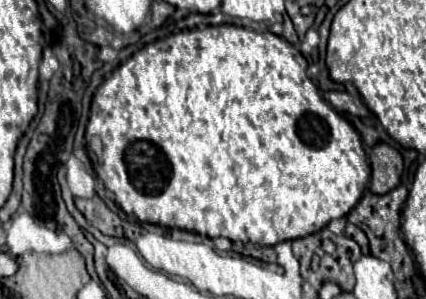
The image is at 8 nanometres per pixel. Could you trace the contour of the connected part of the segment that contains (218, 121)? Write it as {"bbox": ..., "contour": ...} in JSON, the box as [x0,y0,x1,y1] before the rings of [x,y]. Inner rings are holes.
{"bbox":[86,25,370,245],"contour":[[[210,25],[203,29],[200,27],[194,29],[186,29],[179,31],[170,36],[156,40],[150,45],[146,45],[144,49],[140,49],[138,53],[134,53],[130,59],[126,59],[124,63],[120,63],[112,75],[108,79],[102,81],[102,85],[96,89],[94,97],[92,97],[92,107],[90,107],[90,119],[88,119],[88,127],[86,127],[86,149],[88,149],[88,157],[94,165],[94,171],[96,175],[102,179],[104,187],[110,189],[114,193],[114,201],[126,211],[126,213],[134,213],[140,221],[146,221],[146,223],[158,223],[158,225],[164,225],[170,229],[180,229],[185,231],[196,231],[200,233],[202,237],[210,237],[210,239],[216,239],[216,237],[228,237],[232,243],[236,241],[242,241],[248,239],[250,243],[256,243],[256,245],[276,245],[280,241],[292,241],[292,239],[300,239],[300,237],[306,237],[306,235],[312,235],[312,233],[318,233],[320,229],[324,229],[332,219],[340,219],[344,217],[360,199],[360,195],[364,193],[366,185],[368,185],[368,179],[370,179],[370,165],[368,165],[368,157],[362,149],[362,141],[360,141],[360,135],[356,133],[356,129],[336,111],[332,109],[332,105],[328,101],[324,101],[320,95],[318,95],[318,89],[314,87],[314,83],[308,79],[306,75],[306,59],[302,57],[302,53],[290,45],[284,37],[278,37],[274,33],[258,33],[258,31],[252,31],[252,29],[244,29],[244,27],[236,27],[236,25]],[[93,143],[102,143],[102,147],[93,147]]]}

